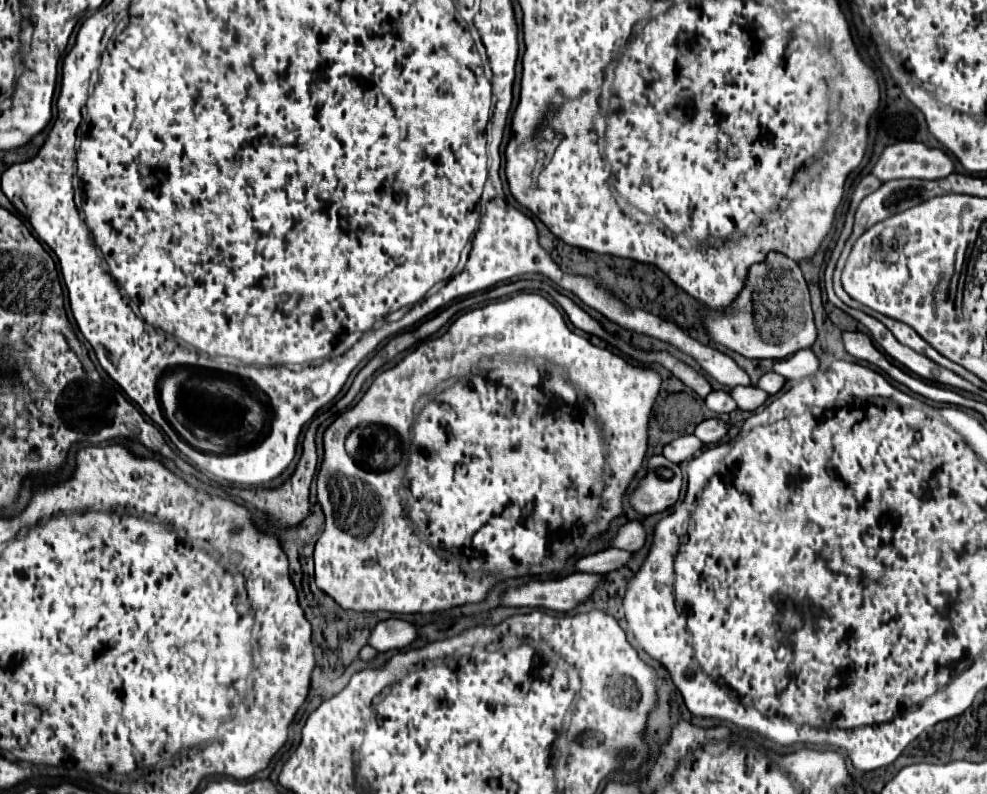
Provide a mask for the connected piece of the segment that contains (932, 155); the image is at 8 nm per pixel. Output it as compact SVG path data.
M902 140L883 149L883 153L877 159L877 165L871 169L871 175L875 175L879 181L889 179L917 178L939 179L953 173L953 161L951 157L941 149L931 149L924 143L915 140Z

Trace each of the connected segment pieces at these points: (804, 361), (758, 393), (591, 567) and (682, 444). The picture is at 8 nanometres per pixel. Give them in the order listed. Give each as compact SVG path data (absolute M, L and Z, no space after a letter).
M803 349L803 351L793 353L787 359L775 361L773 371L789 381L797 381L797 379L813 375L817 371L817 367L819 367L819 361L817 361L815 353L811 349Z
M735 387L735 389L731 389L731 397L733 397L733 401L737 403L737 407L739 409L743 409L743 411L755 411L755 409L759 409L763 403L765 403L765 399L769 397L765 391L761 391L759 387Z
M605 549L593 555L585 555L575 563L575 571L583 571L583 573L597 573L597 575L605 575L613 569L619 569L621 565L625 565L629 561L631 553L621 551L621 549Z
M683 435L675 441L671 441L669 445L665 445L663 455L673 463L683 463L683 461L689 461L693 455L697 455L697 451L701 447L703 447L703 443L695 435Z

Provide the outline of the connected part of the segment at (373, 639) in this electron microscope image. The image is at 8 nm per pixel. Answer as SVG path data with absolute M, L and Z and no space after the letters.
M387 619L379 621L375 629L371 629L369 645L377 651L391 651L391 649L403 649L407 647L417 635L417 629L401 619Z

